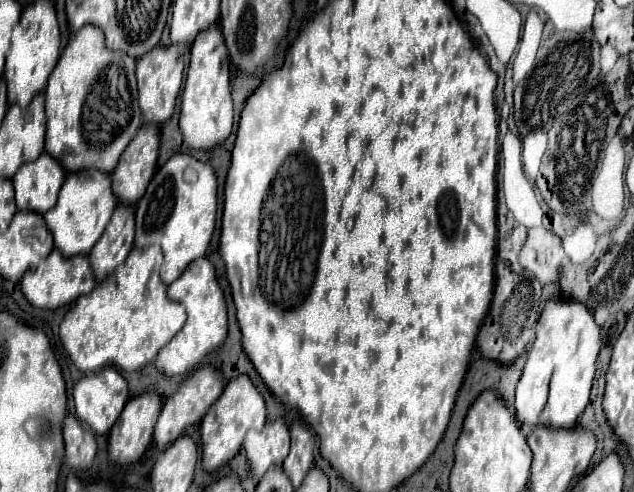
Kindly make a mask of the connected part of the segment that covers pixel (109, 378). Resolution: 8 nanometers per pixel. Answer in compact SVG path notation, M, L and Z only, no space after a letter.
M106 366L100 372L80 378L72 390L72 396L74 396L74 404L76 404L76 416L86 426L90 426L96 434L106 434L112 428L112 424L116 422L124 404L128 402L128 384L116 368Z

